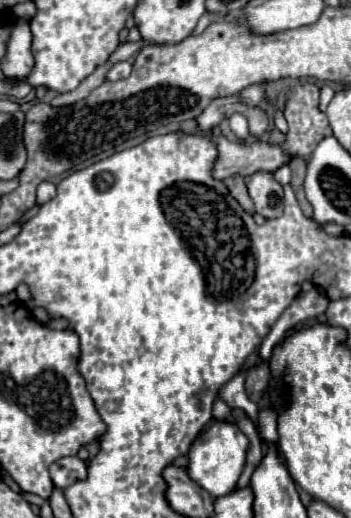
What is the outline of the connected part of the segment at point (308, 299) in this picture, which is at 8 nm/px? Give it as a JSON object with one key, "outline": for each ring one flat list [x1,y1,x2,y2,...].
{"outline":[[313,287,309,293,301,293,287,309,285,313,279,317,279,321,273,325,273,329,269,331,269,335,263,339,261,347,259,347,259,359,261,363,265,363,271,357,271,347,285,335,287,329,295,327,297,323,311,319,311,317,319,317,325,313,329,305,329,299,325,295,325,291,321,287]]}

